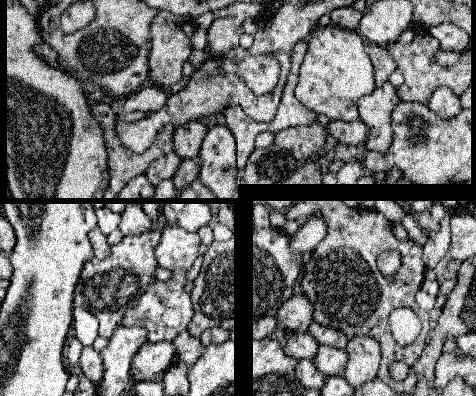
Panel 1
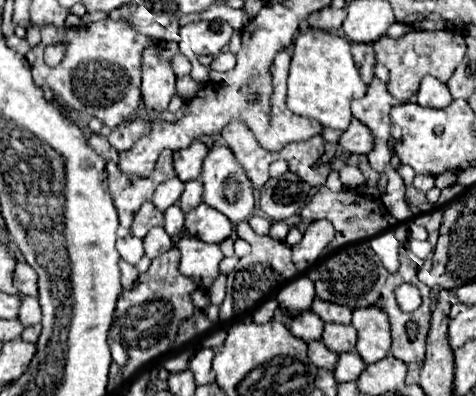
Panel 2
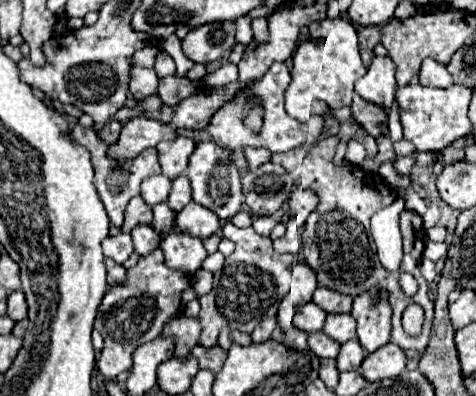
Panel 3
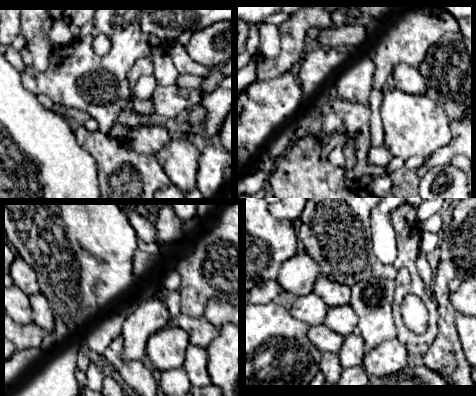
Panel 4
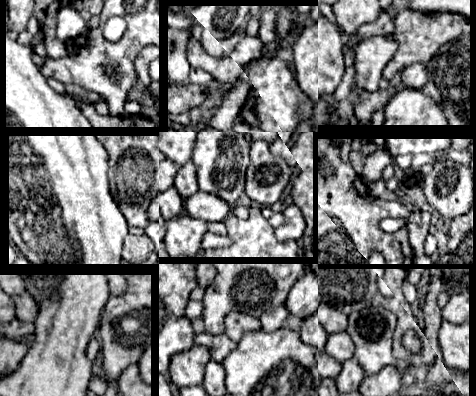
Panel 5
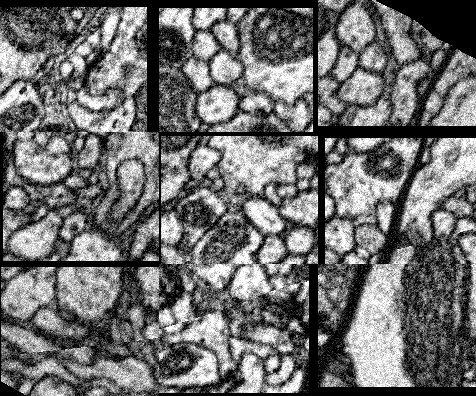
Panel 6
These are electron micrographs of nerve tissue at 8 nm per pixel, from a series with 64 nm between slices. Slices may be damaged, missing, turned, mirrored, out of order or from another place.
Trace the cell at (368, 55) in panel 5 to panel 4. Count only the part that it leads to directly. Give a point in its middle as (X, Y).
(356, 80)

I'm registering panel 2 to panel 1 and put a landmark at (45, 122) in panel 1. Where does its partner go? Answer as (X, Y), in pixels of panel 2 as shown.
(44, 165)

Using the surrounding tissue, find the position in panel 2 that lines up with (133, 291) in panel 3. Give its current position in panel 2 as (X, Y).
(149, 298)

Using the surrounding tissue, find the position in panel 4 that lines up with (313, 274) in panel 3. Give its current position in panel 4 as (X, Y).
(312, 269)

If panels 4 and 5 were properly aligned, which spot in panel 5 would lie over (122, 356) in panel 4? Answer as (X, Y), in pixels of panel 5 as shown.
(134, 388)

